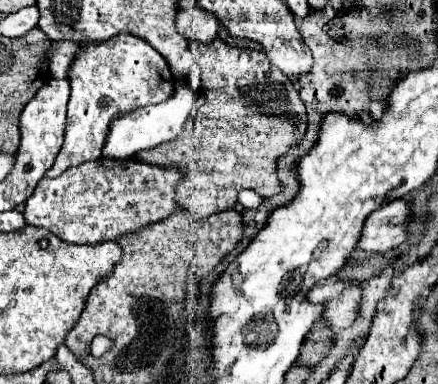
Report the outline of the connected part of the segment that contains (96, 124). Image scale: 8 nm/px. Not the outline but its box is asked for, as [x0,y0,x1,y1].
[45,35,175,177]

